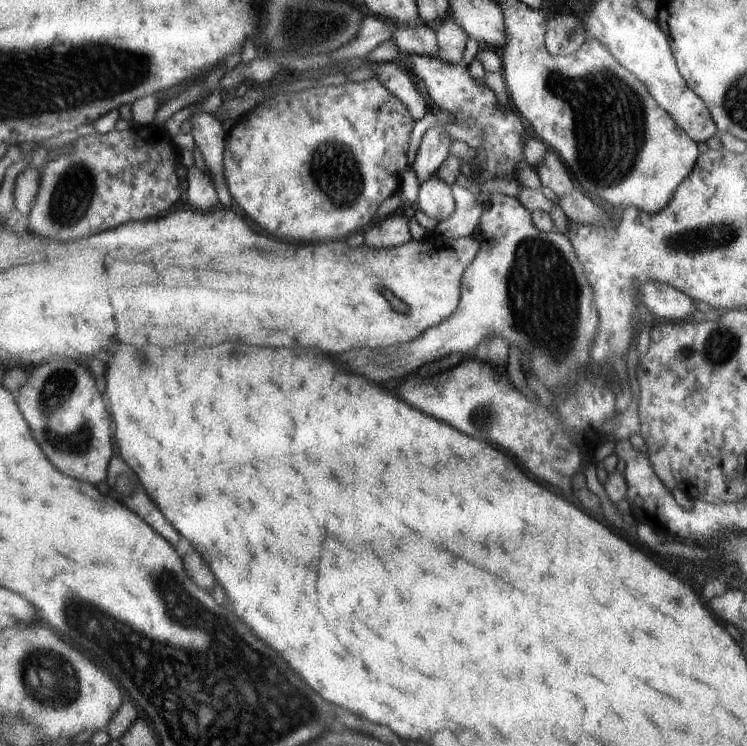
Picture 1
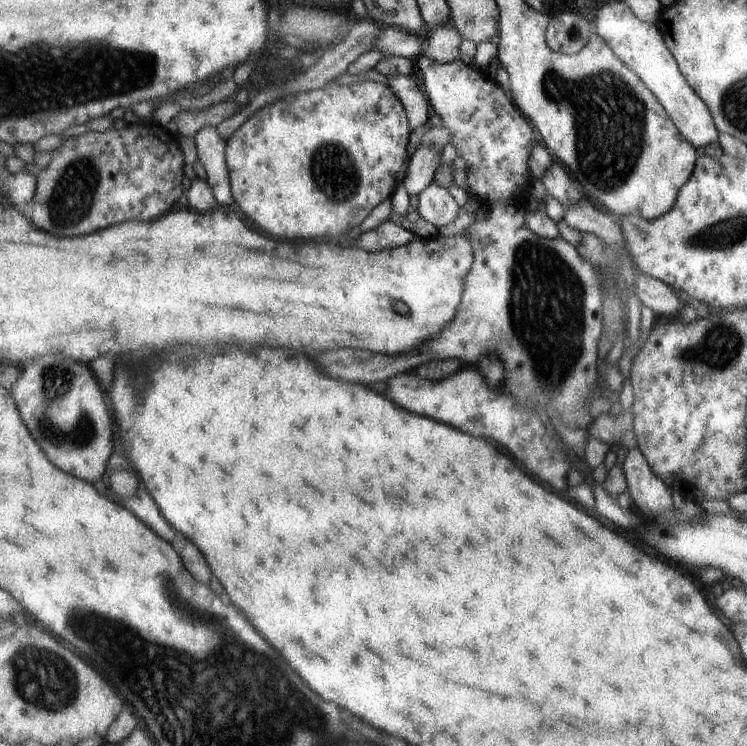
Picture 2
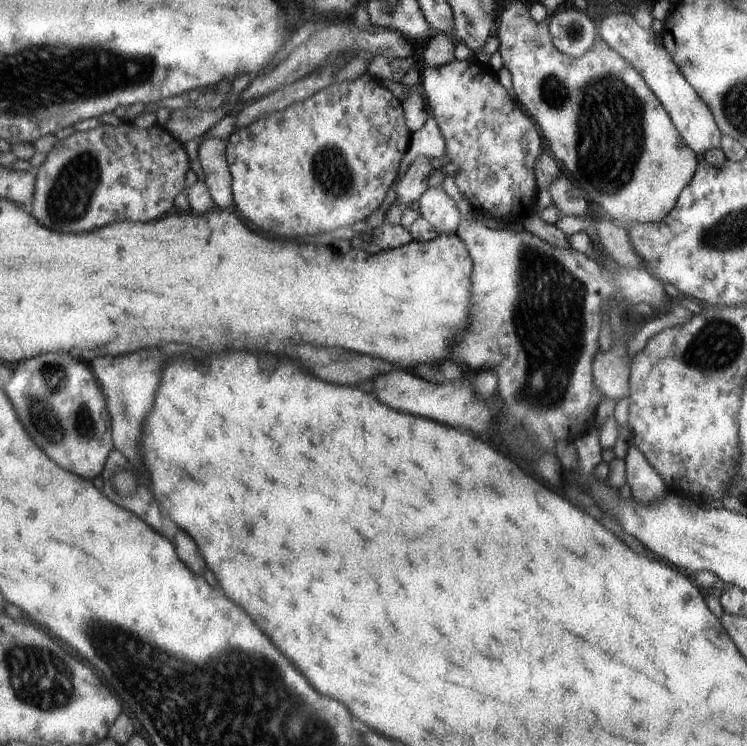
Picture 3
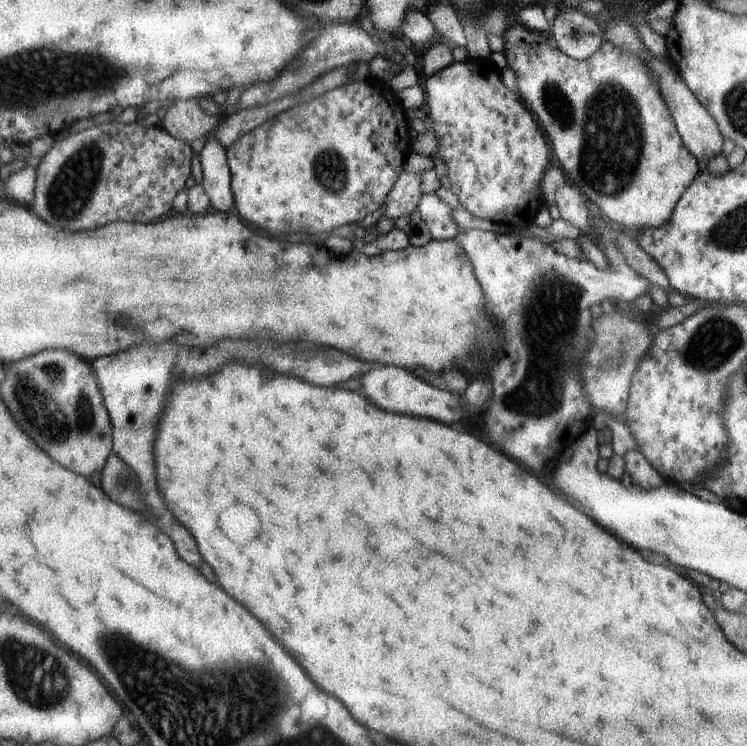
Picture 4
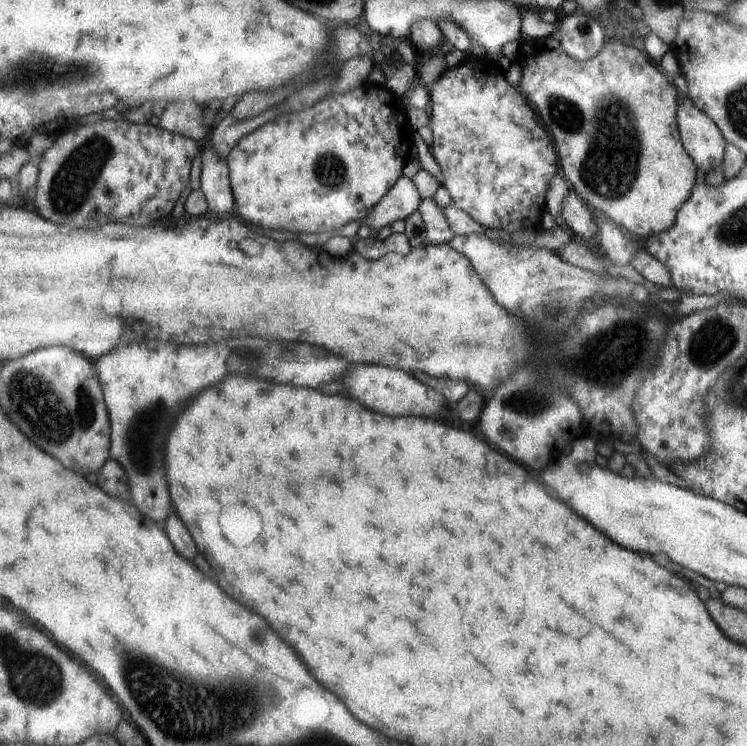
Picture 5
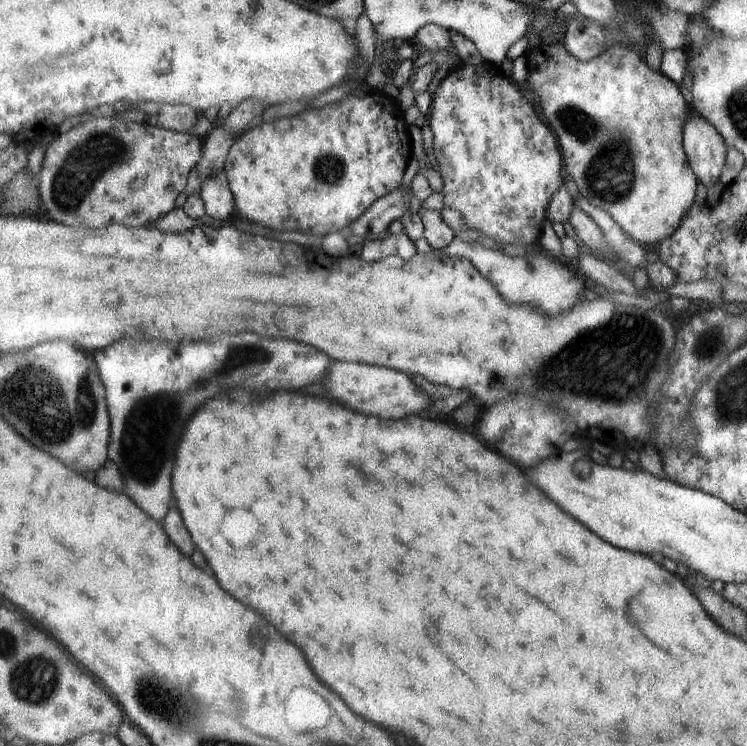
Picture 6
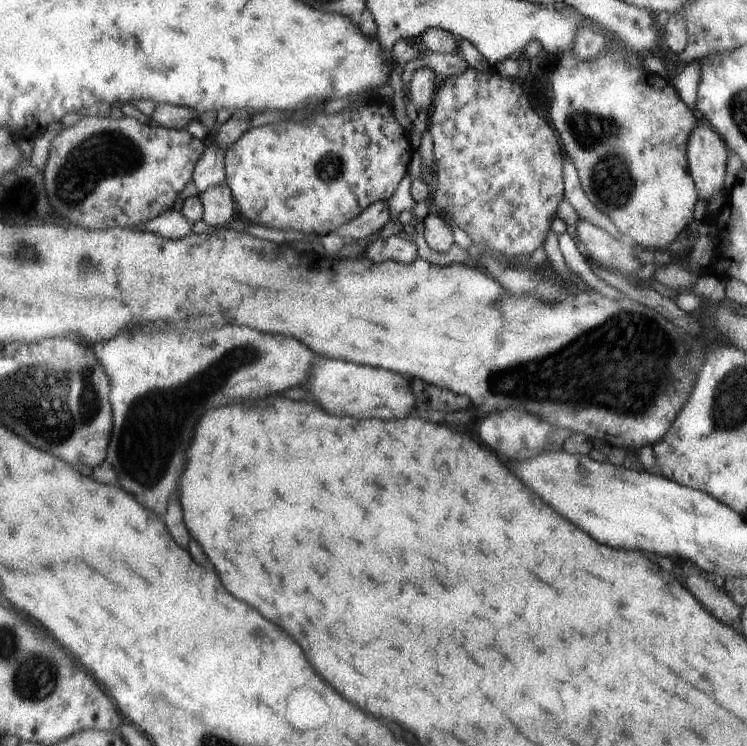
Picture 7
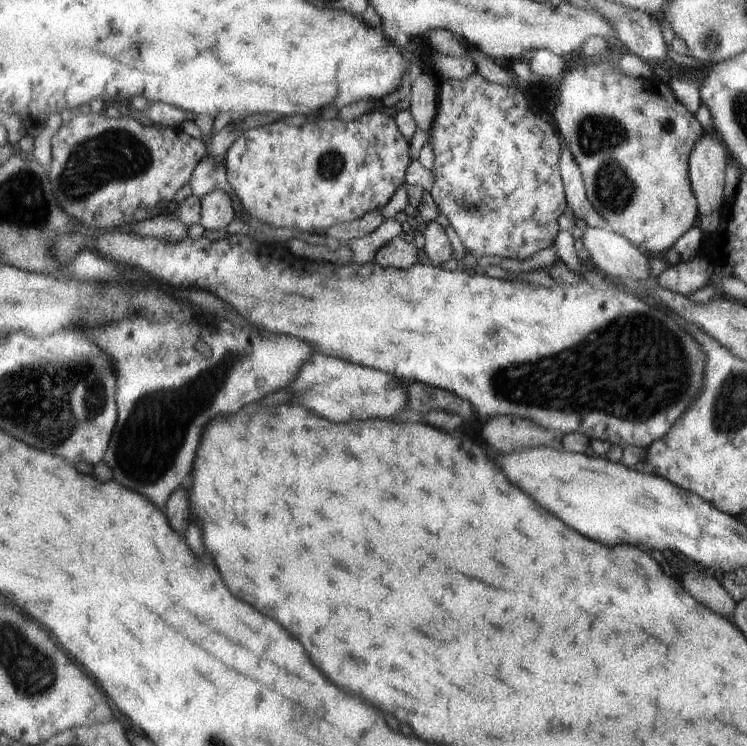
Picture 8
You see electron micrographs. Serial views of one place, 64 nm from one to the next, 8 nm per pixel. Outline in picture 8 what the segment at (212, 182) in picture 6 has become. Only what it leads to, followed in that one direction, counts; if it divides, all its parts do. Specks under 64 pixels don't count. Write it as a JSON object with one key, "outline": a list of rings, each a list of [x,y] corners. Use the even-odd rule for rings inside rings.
{"outline":[[[214,190],[202,198],[201,224],[205,230],[223,230],[235,220],[231,197],[224,190]]]}

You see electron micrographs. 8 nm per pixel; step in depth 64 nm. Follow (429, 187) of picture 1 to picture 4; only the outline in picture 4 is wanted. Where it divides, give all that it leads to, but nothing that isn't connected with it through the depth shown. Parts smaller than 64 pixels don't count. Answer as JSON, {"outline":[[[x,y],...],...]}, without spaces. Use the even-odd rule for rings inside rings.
{"outline":[[[425,193],[420,200],[418,211],[435,240],[454,239],[459,234],[459,226],[453,218],[453,208],[436,193]]]}

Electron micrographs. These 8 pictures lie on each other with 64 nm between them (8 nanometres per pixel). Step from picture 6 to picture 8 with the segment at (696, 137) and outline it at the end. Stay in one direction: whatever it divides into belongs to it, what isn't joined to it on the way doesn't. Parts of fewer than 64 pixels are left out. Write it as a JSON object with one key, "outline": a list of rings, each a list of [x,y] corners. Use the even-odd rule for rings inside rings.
{"outline":[[[702,133],[691,147],[688,156],[688,175],[691,183],[691,190],[696,200],[696,210],[699,212],[700,224],[698,228],[703,234],[709,234],[716,230],[721,222],[720,213],[724,208],[721,200],[723,184],[725,184],[723,170],[725,163],[730,160],[727,150],[711,135]]]}

